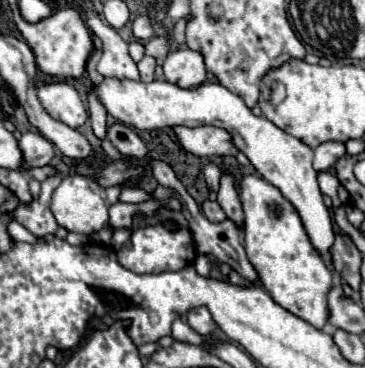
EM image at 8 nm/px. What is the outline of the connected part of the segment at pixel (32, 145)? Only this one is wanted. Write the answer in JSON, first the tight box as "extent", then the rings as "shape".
{"extent":[19,133,53,167],"shape":[[[23,133],[19,139],[19,147],[23,151],[25,167],[41,167],[51,163],[53,159],[53,143],[47,141],[41,133]]]}

